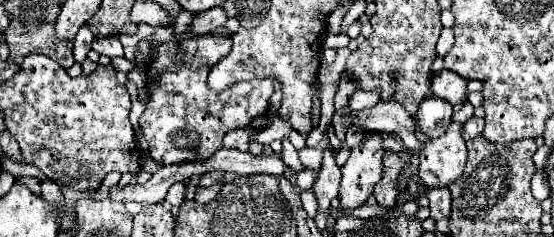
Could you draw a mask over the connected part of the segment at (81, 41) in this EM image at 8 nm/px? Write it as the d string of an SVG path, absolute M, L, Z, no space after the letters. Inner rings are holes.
M82 26L80 32L78 32L76 38L74 38L74 60L76 60L76 62L84 62L84 60L86 60L86 54L88 54L88 50L90 50L90 44L92 44L90 32L86 30L86 26Z

